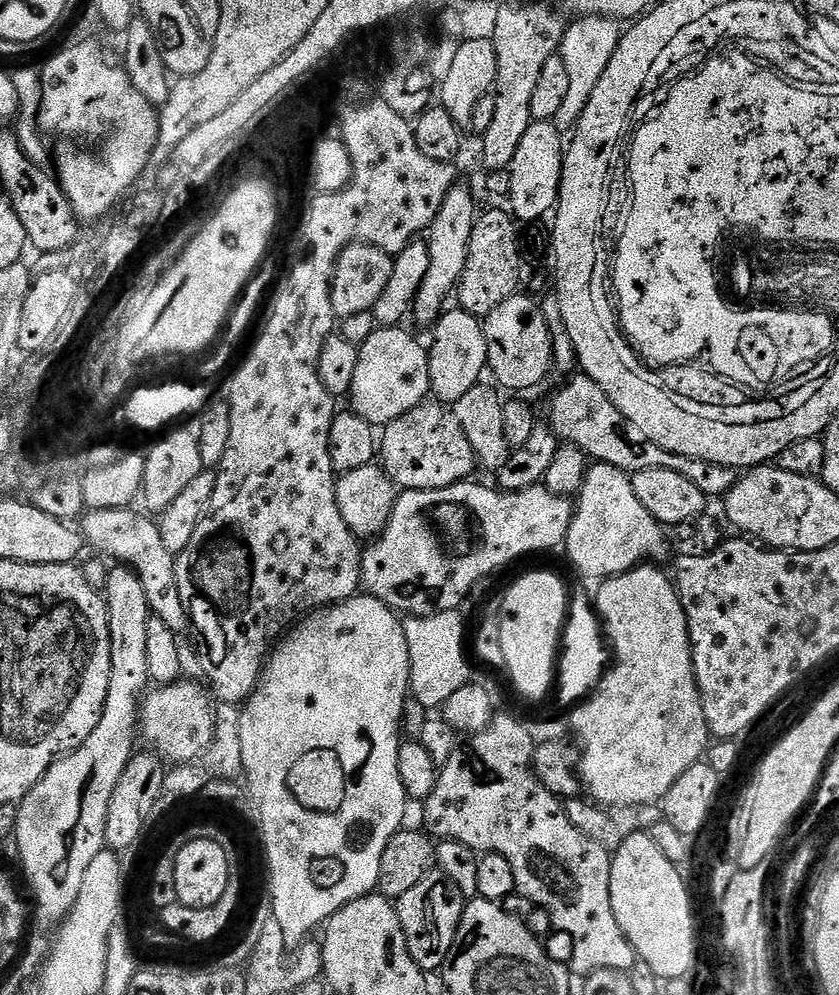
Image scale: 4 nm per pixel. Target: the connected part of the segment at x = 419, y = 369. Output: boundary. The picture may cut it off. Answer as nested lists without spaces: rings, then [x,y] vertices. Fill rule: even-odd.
[[[397,326],[394,328],[377,327],[366,342],[359,345],[358,366],[354,366],[354,382],[350,393],[351,411],[356,412],[366,422],[373,426],[387,426],[394,423],[402,414],[420,407],[429,399],[432,387],[430,386],[430,366],[428,365],[428,348],[420,345],[410,333],[407,327]]]

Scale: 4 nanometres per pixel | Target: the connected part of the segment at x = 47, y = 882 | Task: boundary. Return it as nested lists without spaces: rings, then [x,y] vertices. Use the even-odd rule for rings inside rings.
[[[116,566],[109,571],[102,589],[104,604],[108,608],[108,629],[110,630],[110,658],[112,673],[110,674],[110,690],[106,694],[106,706],[94,734],[82,742],[67,756],[54,761],[44,777],[34,785],[27,796],[18,805],[14,841],[20,851],[20,860],[24,863],[24,872],[28,875],[28,884],[36,895],[36,912],[44,924],[56,926],[72,911],[78,898],[78,890],[82,890],[82,878],[86,878],[86,870],[98,853],[105,851],[104,823],[108,812],[108,803],[122,772],[134,755],[132,739],[138,736],[138,713],[142,697],[149,687],[146,670],[146,626],[149,610],[146,594],[142,594],[142,584],[127,566]]]

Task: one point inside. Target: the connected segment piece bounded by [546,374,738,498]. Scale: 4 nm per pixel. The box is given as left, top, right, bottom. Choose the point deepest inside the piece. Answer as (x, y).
(579, 414)

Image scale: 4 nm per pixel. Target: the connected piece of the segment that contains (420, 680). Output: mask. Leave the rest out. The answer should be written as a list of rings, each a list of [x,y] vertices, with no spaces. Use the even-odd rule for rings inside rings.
[[[459,611],[439,612],[433,616],[414,616],[403,621],[412,671],[410,696],[428,710],[439,709],[450,694],[470,683],[468,660],[464,657],[464,620],[460,615]]]

